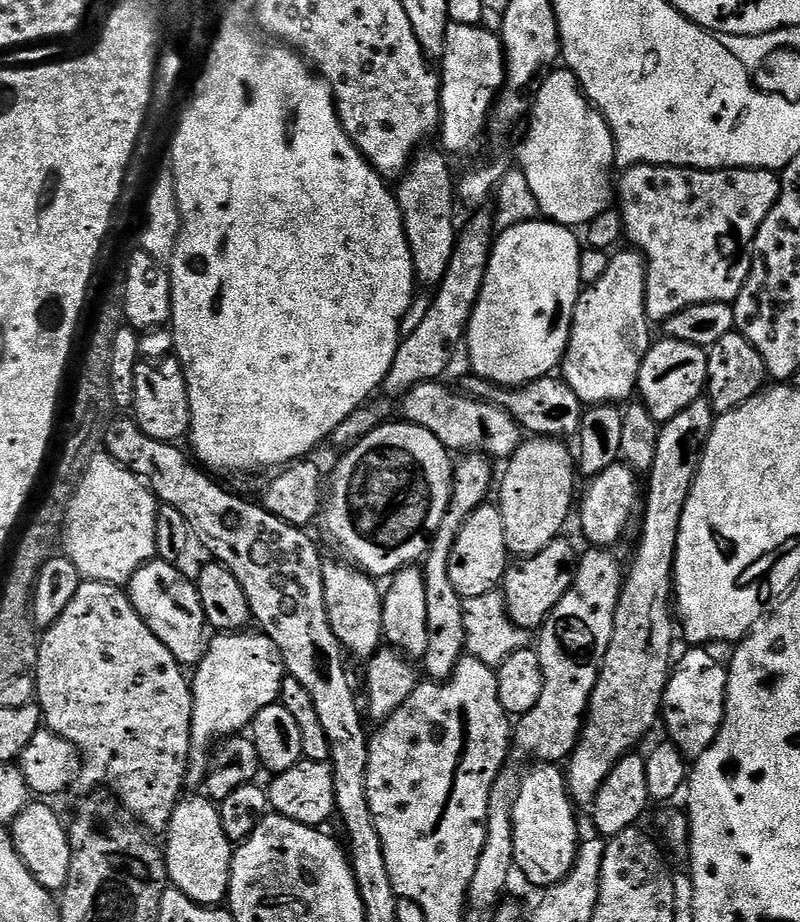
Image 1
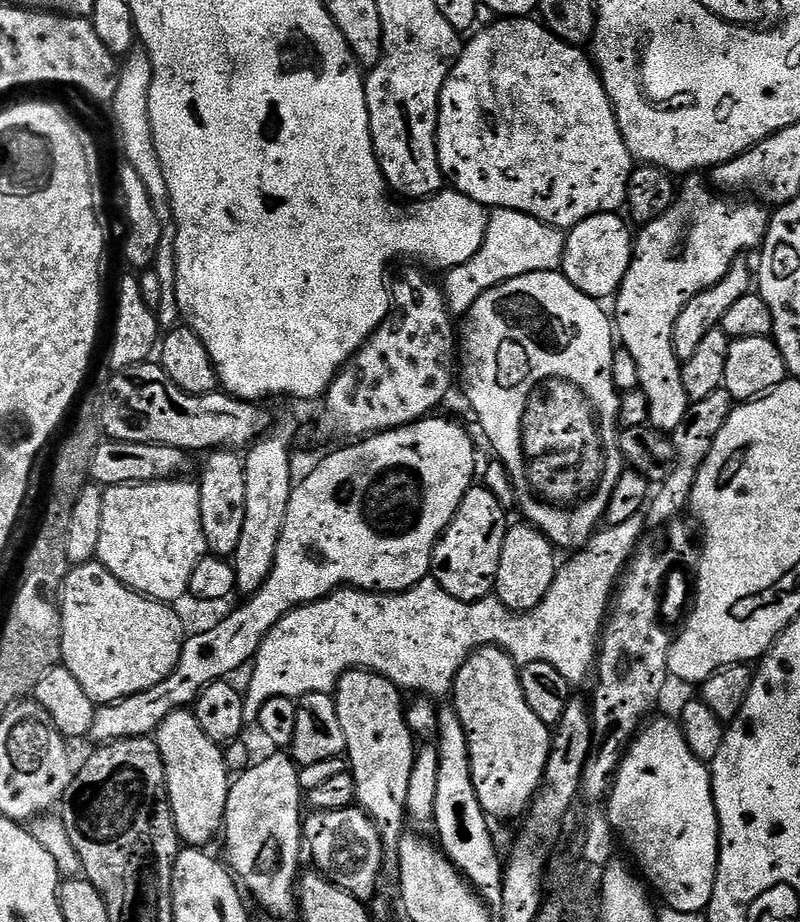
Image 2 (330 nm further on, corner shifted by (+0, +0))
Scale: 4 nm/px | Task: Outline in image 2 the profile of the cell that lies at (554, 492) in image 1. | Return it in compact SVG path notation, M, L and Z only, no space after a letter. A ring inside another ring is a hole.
M527 522L513 523L502 542L502 558L498 562L496 575L495 599L501 600L512 612L529 612L546 598L550 586L556 577L558 567L557 549Z

